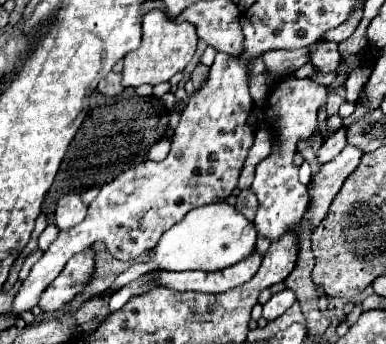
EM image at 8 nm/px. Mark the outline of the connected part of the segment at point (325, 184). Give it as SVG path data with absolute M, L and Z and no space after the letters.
M347 144L341 150L341 154L337 154L337 158L321 166L311 188L313 202L309 212L305 214L305 218L309 218L309 222L313 224L313 228L317 226L317 222L321 222L321 218L325 218L333 196L339 192L339 186L345 182L345 178L359 166L361 156L363 150L359 150L353 144Z

